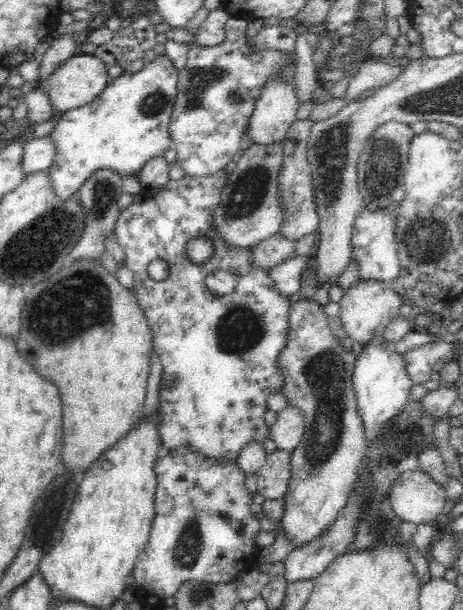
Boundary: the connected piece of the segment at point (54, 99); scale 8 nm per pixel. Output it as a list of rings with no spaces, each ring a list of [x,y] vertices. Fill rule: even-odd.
[[[95,54],[73,55],[54,69],[54,73],[48,75],[43,83],[45,93],[48,95],[52,108],[58,113],[70,109],[82,108],[82,105],[91,103],[99,93],[108,85],[110,77],[106,69],[106,63]]]

